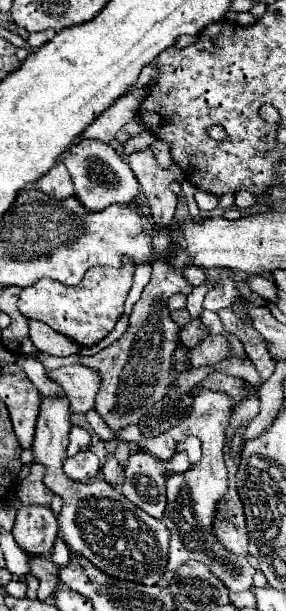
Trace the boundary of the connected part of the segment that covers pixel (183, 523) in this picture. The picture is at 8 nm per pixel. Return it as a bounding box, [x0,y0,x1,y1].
[86,388,256,592]

